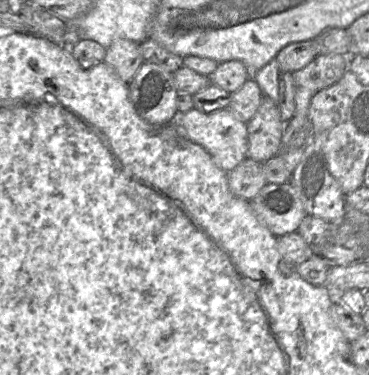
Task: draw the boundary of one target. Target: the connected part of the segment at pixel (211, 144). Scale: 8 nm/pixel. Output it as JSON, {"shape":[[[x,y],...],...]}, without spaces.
{"shape":[[[194,107],[188,112],[179,113],[175,122],[185,136],[191,142],[203,148],[210,155],[214,163],[223,171],[231,171],[247,158],[247,125],[239,120],[231,110],[221,109],[205,113]]]}

